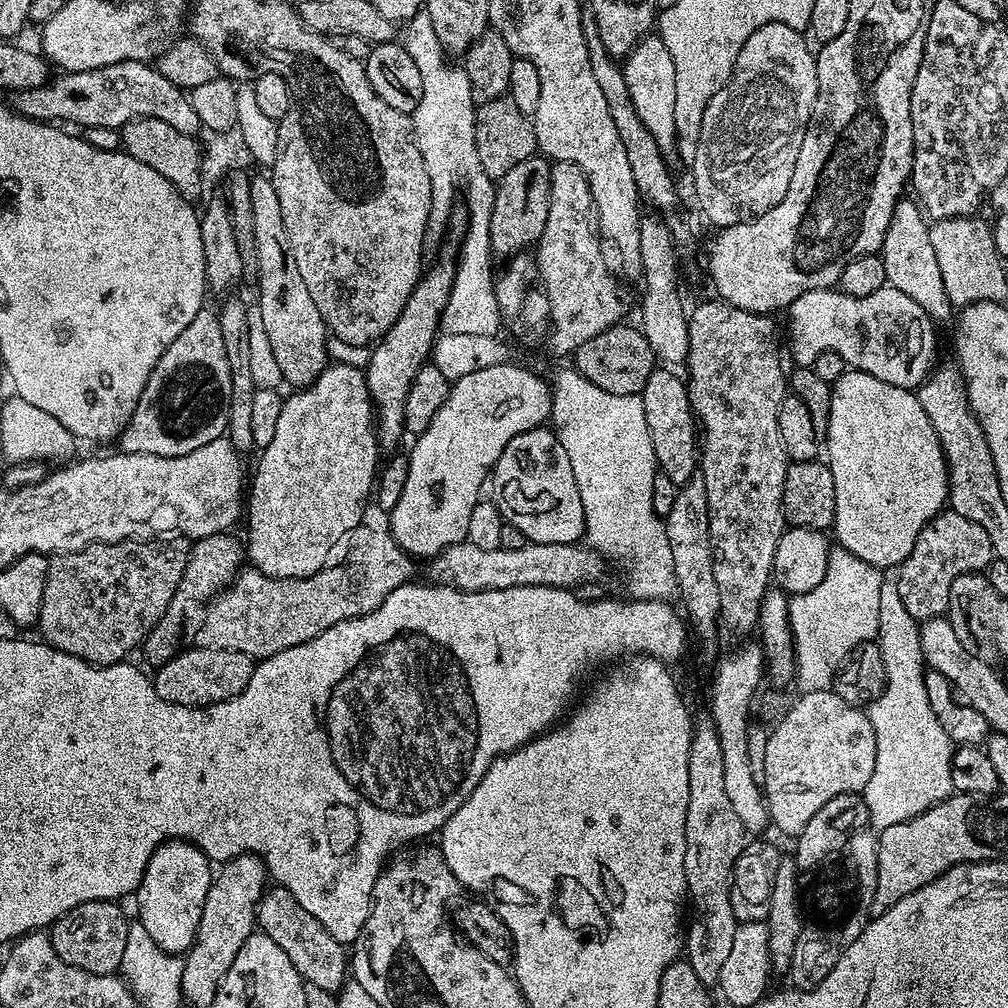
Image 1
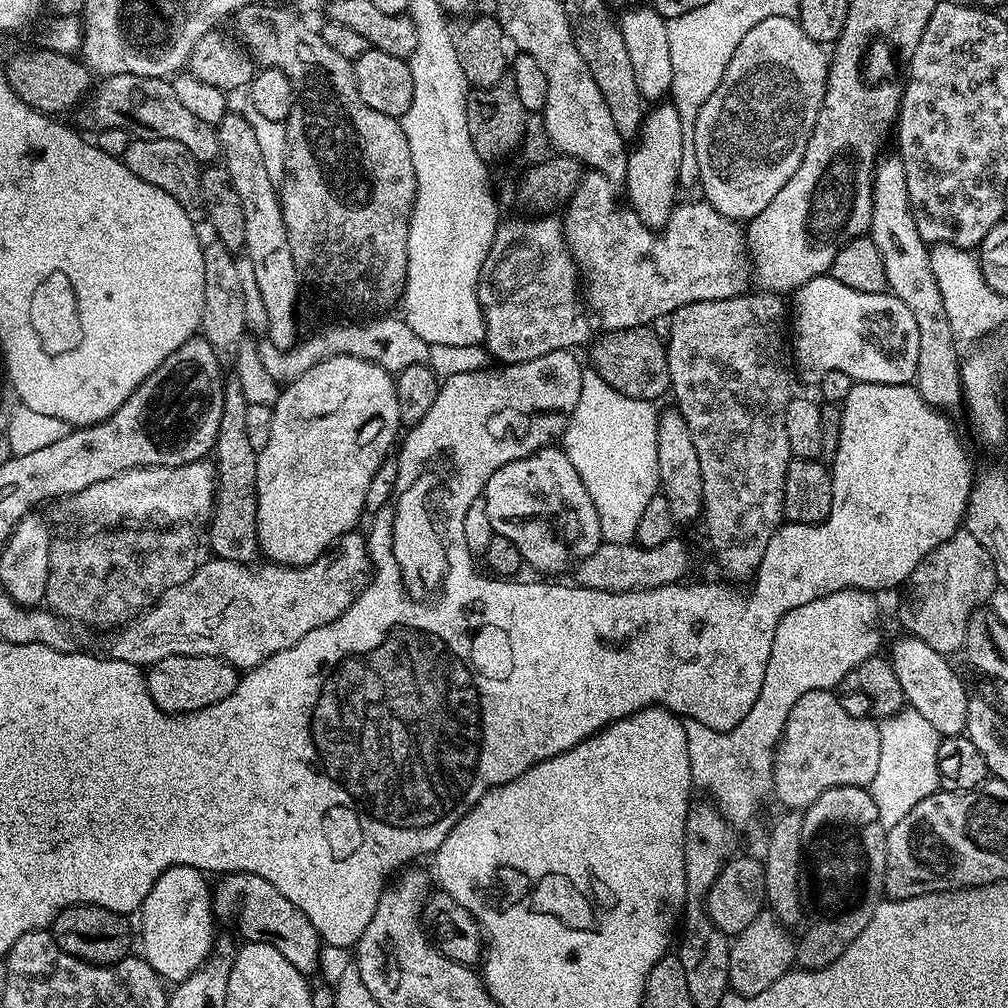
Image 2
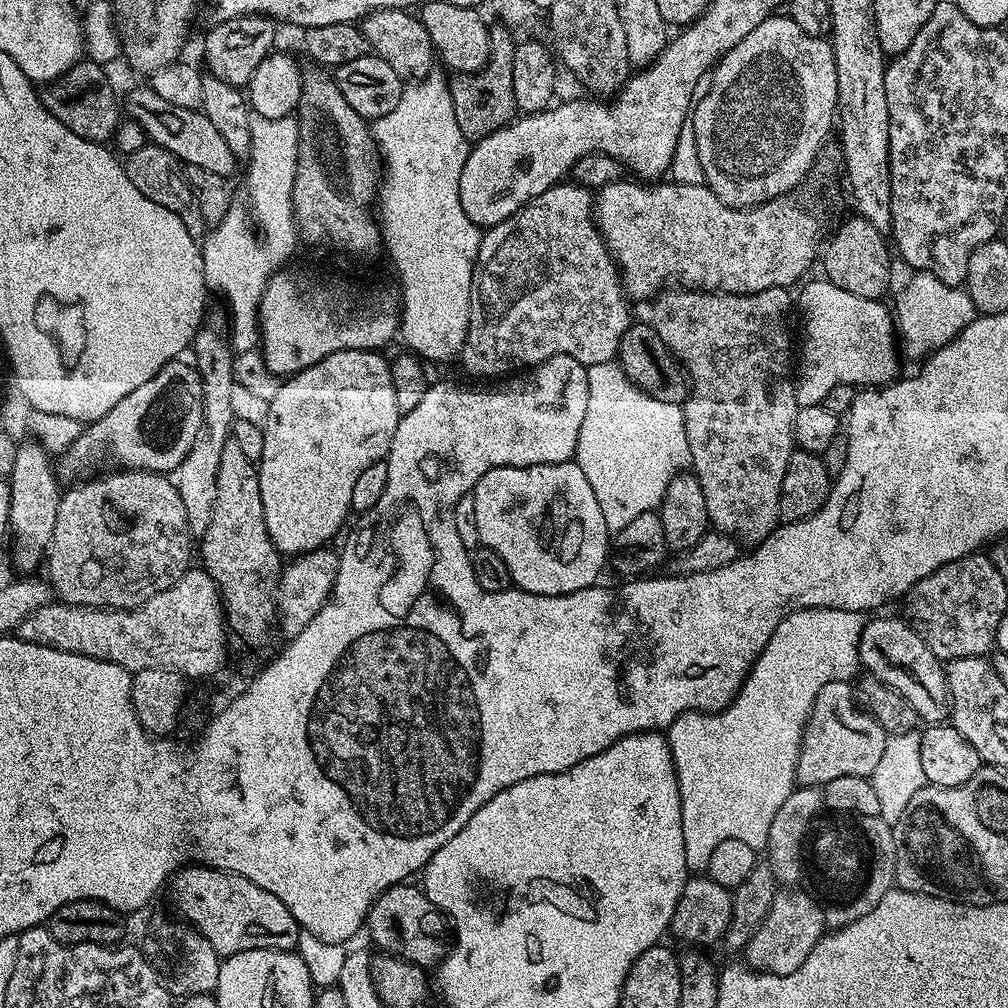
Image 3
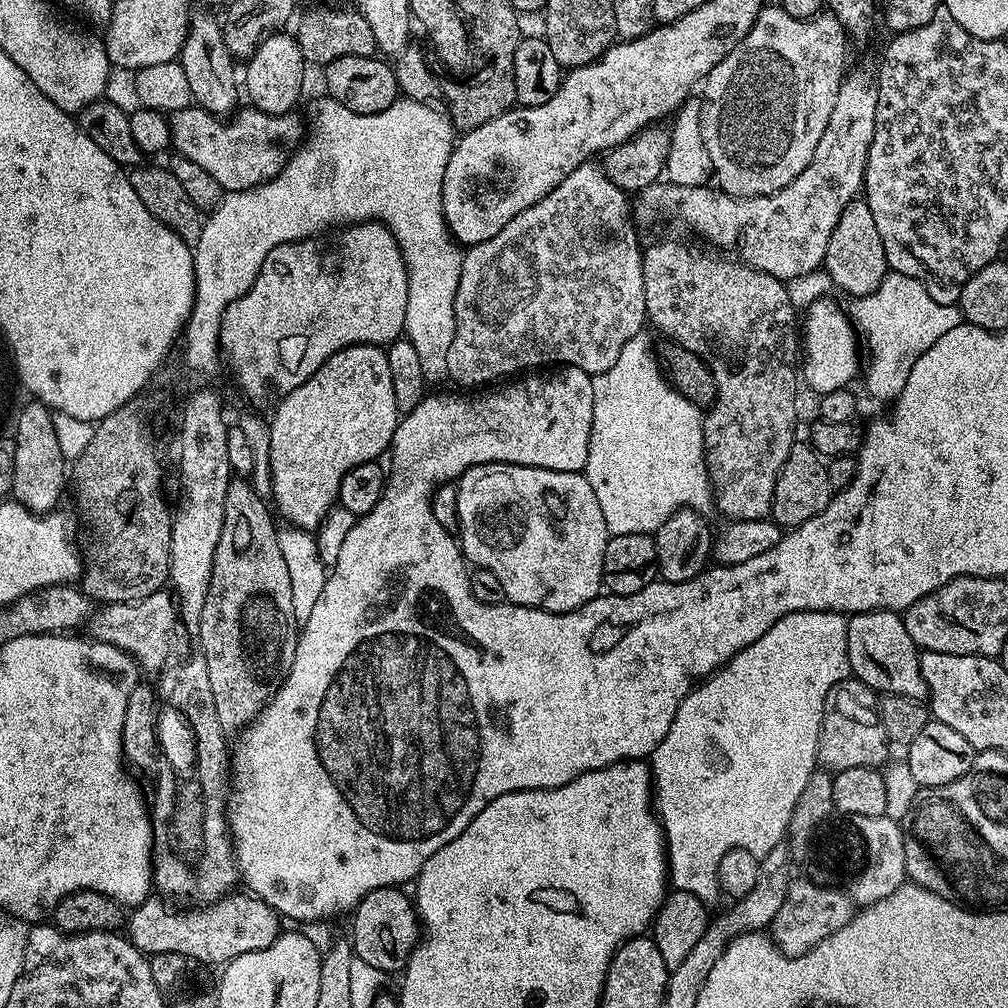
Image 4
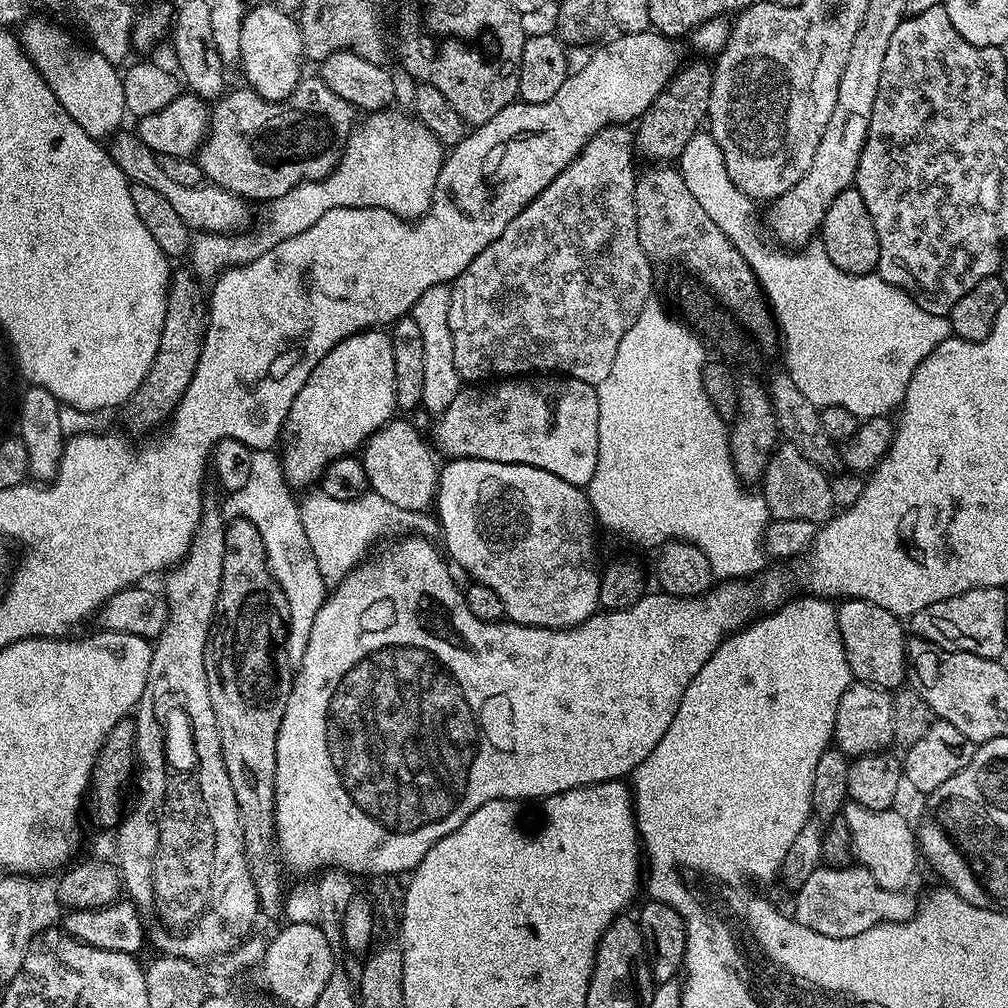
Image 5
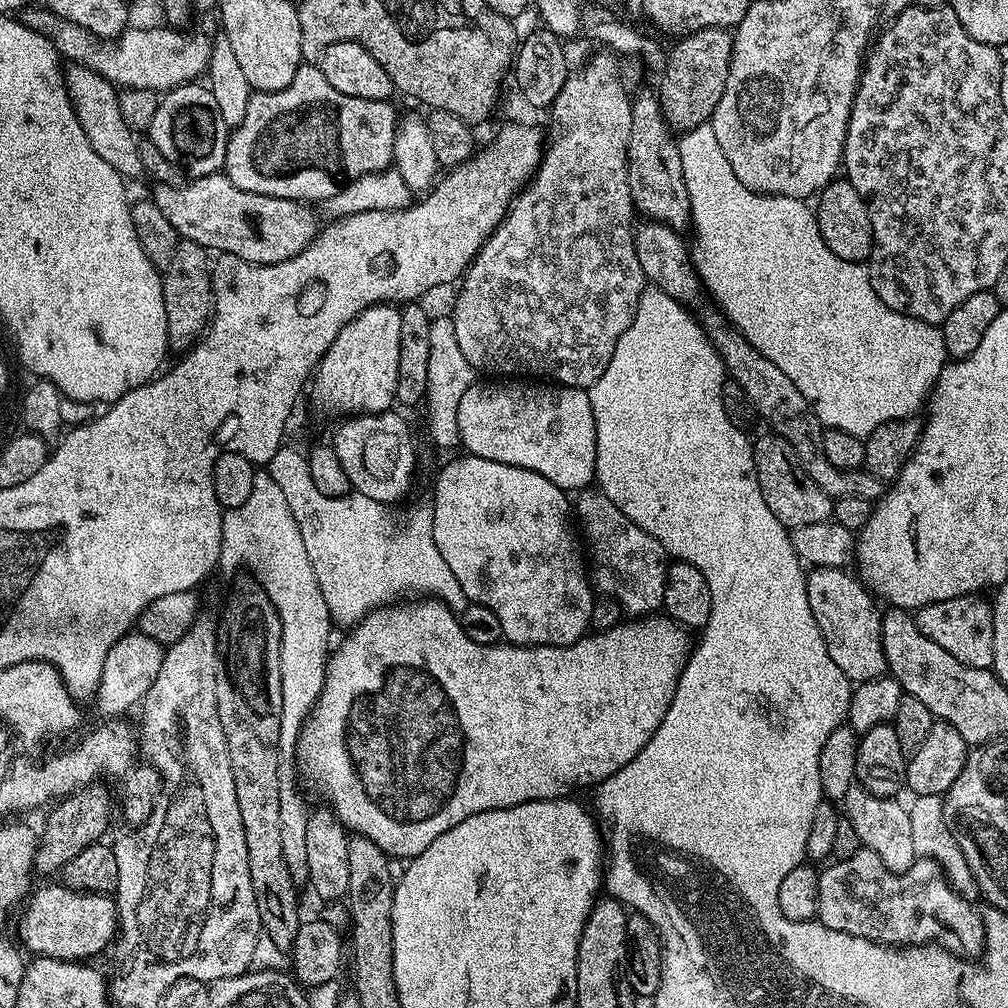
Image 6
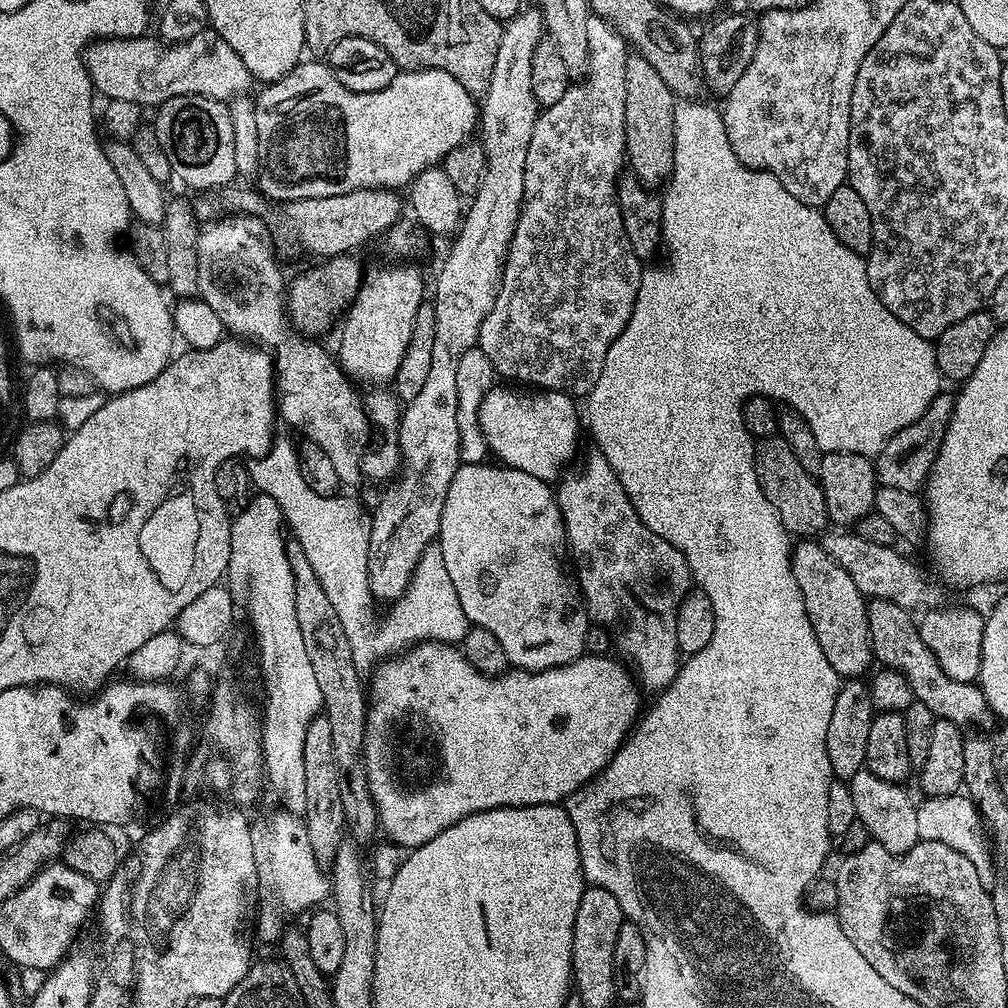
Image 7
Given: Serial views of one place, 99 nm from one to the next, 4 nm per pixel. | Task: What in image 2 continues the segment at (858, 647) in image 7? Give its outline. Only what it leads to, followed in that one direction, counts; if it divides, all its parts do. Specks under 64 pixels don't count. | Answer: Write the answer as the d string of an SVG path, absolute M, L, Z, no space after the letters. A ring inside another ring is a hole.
M900 634L892 644L892 653L886 659L892 665L894 678L902 685L907 707L912 708L939 736L959 736L966 726L966 706L970 695L964 689L964 680L952 669L952 664L945 653L934 650L934 646L926 646L917 636Z

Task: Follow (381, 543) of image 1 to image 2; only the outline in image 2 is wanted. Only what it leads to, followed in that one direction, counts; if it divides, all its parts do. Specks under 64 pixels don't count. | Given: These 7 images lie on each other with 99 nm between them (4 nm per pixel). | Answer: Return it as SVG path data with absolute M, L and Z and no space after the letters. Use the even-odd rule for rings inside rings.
M353 530L347 532L345 536L340 536L332 547L322 553L317 560L310 562L301 568L291 568L285 564L273 564L264 562L261 568L256 568L255 563L239 564L238 562L230 562L219 558L208 558L197 567L196 573L190 578L186 578L186 582L182 582L182 586L174 586L170 590L166 590L166 594L162 594L162 598L157 600L152 607L147 608L142 615L136 617L131 624L125 624L123 628L117 628L107 633L108 641L104 644L103 655L110 660L118 662L130 662L141 666L151 666L162 662L162 658L167 656L213 656L219 660L224 660L228 664L232 664L238 670L247 670L249 668L257 668L262 662L266 662L266 658L270 658L274 654L278 654L278 650L286 650L292 648L294 642L298 642L298 638L306 638L306 634L310 634L310 630L314 630L318 626L326 626L326 622L334 622L334 618L338 618L347 608L354 603L362 594L362 590L368 585L369 579L374 571L372 560L368 556L368 542L363 535L359 536L359 531Z

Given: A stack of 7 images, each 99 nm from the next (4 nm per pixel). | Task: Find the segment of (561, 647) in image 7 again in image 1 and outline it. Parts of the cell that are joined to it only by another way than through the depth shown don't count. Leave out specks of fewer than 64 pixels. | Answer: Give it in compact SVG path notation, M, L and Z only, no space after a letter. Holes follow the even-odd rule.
M551 427L531 428L510 438L510 442L506 442L506 450L502 450L492 470L490 488L491 484L493 492L491 495L495 497L494 503L499 508L500 515L506 518L507 524L522 530L522 534L526 534L531 543L574 544L583 537L582 494L578 494L578 482L574 482L574 470L570 466L566 446L562 446L559 435Z

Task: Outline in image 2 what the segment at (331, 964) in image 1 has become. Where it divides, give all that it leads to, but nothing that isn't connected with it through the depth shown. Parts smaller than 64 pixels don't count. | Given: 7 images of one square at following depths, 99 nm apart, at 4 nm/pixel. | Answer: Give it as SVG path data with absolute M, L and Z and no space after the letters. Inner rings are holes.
M233 872L225 875L220 885L214 888L214 912L217 917L228 916L240 904L236 912L236 924L240 927L243 938L250 944L269 944L290 962L299 972L311 974L320 964L320 948L322 941L310 918L282 894L282 890L274 890L266 878L258 878L249 872Z

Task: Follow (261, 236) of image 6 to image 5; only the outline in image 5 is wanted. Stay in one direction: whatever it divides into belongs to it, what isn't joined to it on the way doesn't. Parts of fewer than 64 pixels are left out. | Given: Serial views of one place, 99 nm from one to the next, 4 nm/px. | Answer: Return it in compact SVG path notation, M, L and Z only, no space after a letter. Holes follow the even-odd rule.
M135 131L117 132L111 141L110 151L112 161L120 167L128 181L138 186L150 186L150 190L162 194L162 198L166 198L166 202L170 202L170 206L174 206L174 214L178 214L178 218L182 218L182 222L186 222L186 226L193 233L240 234L253 223L254 212L252 216L251 210L248 209L251 208L249 201L245 200L243 196L236 196L211 182L198 186L178 186L178 182L173 182L164 173L156 153L150 150L150 146L146 146L146 142L142 142L142 138L137 136ZM248 223L250 224L247 226Z

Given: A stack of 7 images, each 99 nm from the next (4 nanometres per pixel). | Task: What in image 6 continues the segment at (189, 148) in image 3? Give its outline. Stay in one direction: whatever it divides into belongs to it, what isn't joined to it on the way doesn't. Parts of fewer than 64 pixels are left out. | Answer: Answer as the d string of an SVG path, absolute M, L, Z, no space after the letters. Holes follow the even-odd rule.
M301 63L290 86L277 92L253 91L246 106L246 118L231 129L222 171L238 190L250 190L250 194L323 202L359 176L385 171L393 163L397 121L398 111L392 102L350 98L350 94L334 90L316 64Z

